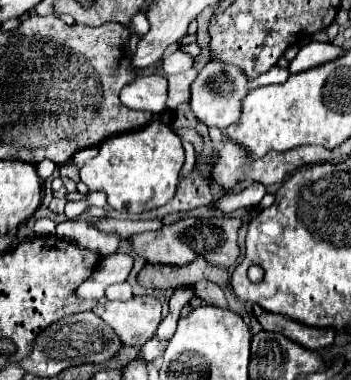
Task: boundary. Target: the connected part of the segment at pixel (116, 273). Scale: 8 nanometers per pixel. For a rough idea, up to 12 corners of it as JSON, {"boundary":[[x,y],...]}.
{"boundary":[[111,253],[81,283],[83,299],[105,299],[105,289],[123,283],[133,267],[131,255]]}

